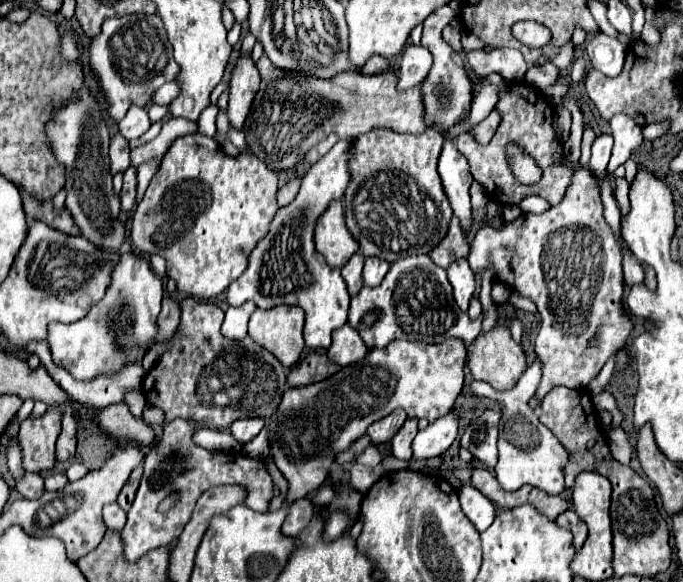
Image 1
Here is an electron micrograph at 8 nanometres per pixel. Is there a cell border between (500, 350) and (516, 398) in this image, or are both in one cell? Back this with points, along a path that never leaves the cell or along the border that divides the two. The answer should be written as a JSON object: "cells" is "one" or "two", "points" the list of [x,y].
{"cells":"two","points":[[473,380],[484,381],[497,391],[506,392],[516,388],[517,381],[528,369],[528,366]]}

